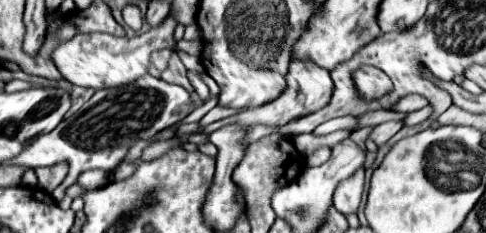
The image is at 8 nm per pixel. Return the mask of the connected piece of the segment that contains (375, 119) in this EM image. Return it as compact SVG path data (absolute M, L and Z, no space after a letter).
M374 111L374 113L366 113L364 117L358 117L360 125L378 125L384 121L402 121L406 117L406 113L396 113L396 111Z

